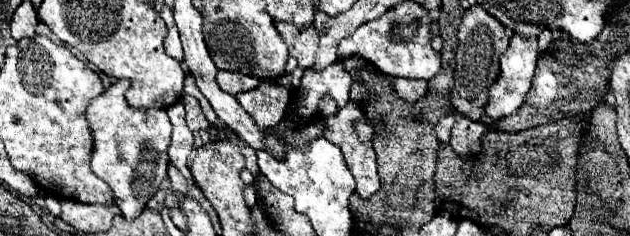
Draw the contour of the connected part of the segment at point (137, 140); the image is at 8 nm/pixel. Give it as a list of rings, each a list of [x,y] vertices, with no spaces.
[[[116,80],[102,96],[92,100],[88,122],[94,132],[92,172],[102,178],[114,192],[116,206],[124,218],[140,216],[148,200],[156,194],[168,168],[168,146],[172,142],[172,124],[166,110],[138,110],[126,102],[130,80]]]

